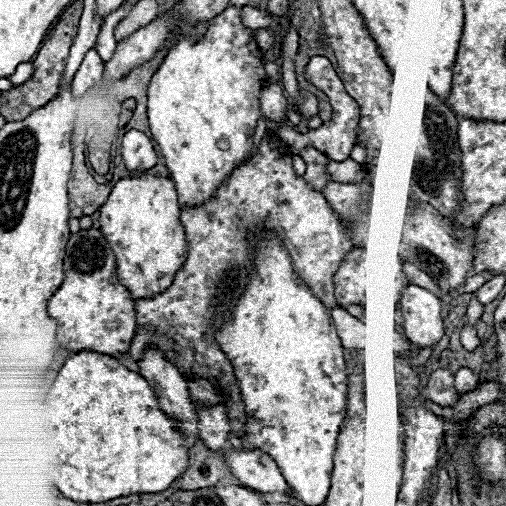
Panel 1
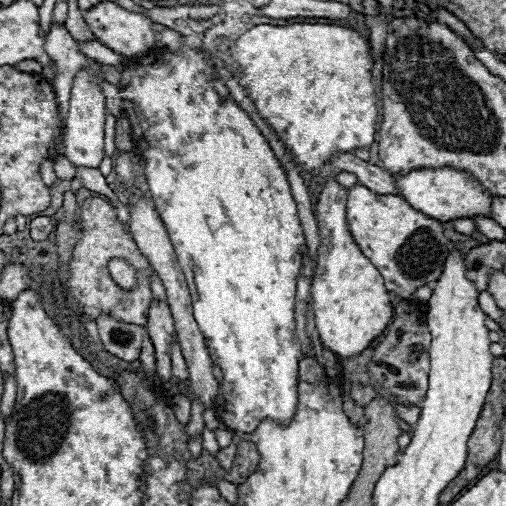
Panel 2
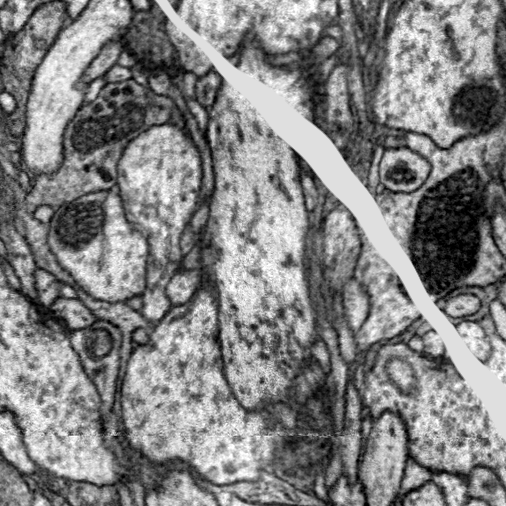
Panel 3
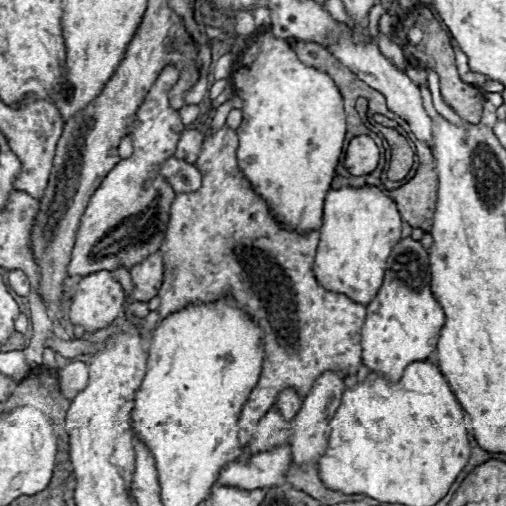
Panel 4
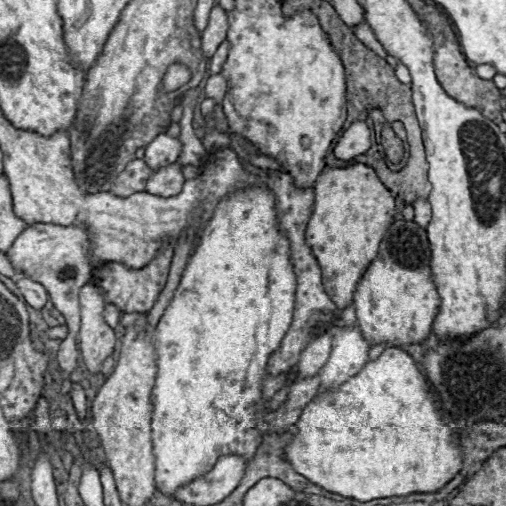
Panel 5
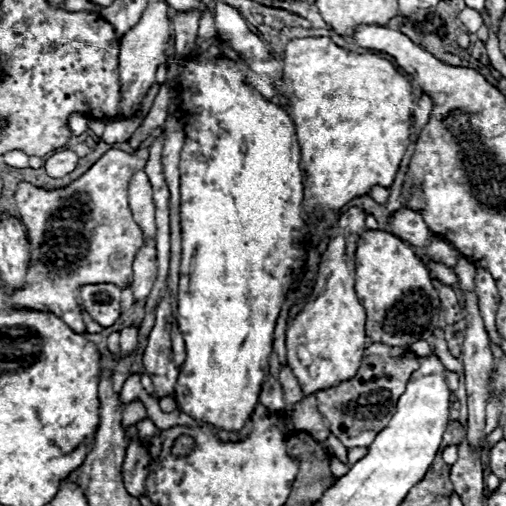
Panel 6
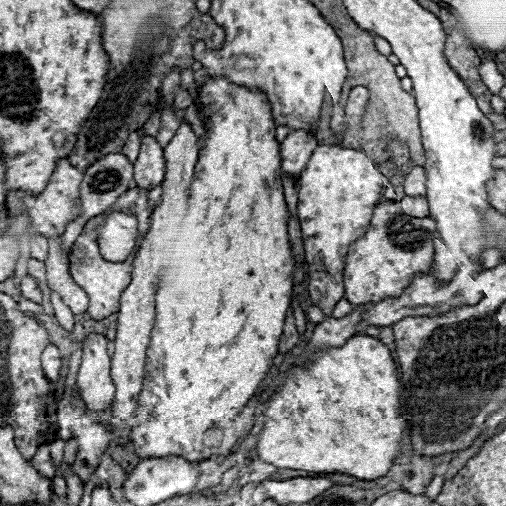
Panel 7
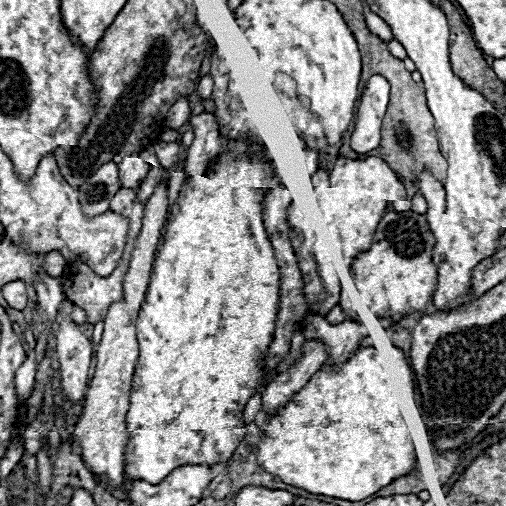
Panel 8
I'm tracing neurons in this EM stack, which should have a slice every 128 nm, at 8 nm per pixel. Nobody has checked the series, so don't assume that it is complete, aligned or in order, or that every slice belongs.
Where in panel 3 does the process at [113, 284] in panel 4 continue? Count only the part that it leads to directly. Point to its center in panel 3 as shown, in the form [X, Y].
[381, 468]

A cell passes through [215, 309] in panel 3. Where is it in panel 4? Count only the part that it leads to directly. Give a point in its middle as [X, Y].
[404, 443]

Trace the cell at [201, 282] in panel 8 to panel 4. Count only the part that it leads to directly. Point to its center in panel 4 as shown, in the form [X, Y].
[203, 362]

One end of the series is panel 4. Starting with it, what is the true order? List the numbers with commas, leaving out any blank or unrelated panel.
4, 1, 5, 8, 7, 2, 6, 3

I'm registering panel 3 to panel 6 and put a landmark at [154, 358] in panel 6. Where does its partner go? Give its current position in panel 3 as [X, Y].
[342, 121]

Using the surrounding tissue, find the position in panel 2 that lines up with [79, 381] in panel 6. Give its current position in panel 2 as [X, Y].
[126, 427]

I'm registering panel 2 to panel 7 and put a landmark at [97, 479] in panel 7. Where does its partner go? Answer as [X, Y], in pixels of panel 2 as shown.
[79, 37]

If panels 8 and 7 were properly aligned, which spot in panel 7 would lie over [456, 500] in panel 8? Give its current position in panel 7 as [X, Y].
[455, 495]

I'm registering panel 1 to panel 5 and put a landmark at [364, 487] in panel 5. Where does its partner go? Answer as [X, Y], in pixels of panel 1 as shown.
[130, 486]

